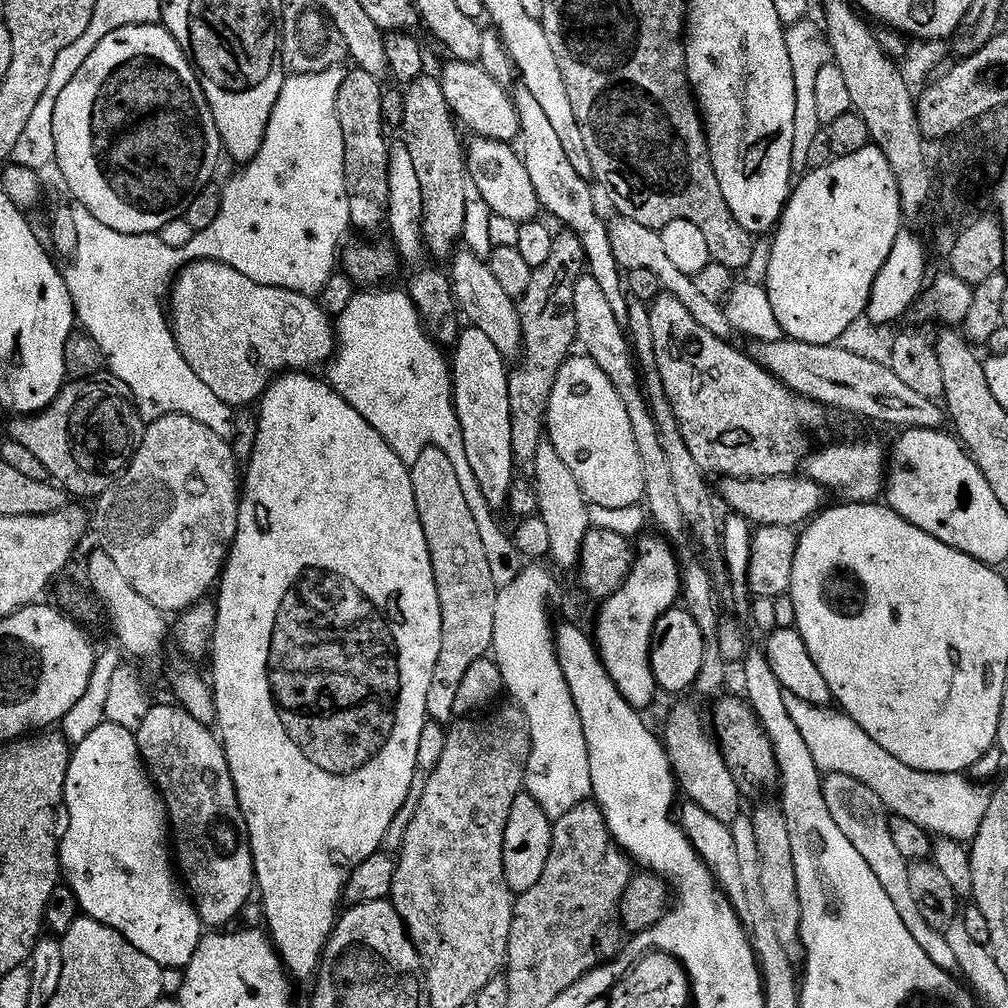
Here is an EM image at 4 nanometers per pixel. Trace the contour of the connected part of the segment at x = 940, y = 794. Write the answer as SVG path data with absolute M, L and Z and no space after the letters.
M786 695L786 710L790 710L798 734L802 734L806 746L810 746L814 766L818 766L820 773L850 774L850 778L858 778L858 782L870 786L870 790L882 798L893 817L914 822L914 826L922 826L922 830L933 837L970 842L978 834L978 826L982 826L982 818L986 818L990 796L987 791L975 788L980 786L967 775L914 770L906 766L906 762L898 762L894 754L886 754L858 722L831 707L819 708L802 698Z

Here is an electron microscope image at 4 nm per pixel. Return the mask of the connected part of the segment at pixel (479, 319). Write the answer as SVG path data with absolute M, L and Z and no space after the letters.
M467 250L457 251L451 257L450 263L452 291L456 294L456 302L463 319L471 327L487 334L506 358L519 357L524 347L520 309L517 301L510 294L506 294L506 290L502 290L498 278L494 278L491 263L479 260Z

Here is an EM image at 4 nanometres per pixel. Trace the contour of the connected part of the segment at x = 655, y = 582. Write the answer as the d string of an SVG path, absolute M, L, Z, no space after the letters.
M659 535L647 536L639 541L636 562L626 582L599 605L600 617L596 620L594 631L600 661L606 666L610 678L614 678L622 698L626 698L629 706L637 710L650 707L658 697L654 670L650 666L652 635L662 614L677 607L682 596L681 561L664 553L665 541Z

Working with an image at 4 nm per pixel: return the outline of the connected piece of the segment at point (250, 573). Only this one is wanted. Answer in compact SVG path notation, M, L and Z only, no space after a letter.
M301 370L298 372L287 371L277 376L268 385L268 391L264 393L258 404L258 409L260 408L260 412L258 411L258 438L254 442L254 454L246 461L246 471L242 476L238 530L232 543L232 549L228 551L228 562L225 564L218 581L220 597L215 597L214 600L216 632L212 636L212 647L210 649L210 661L212 660L210 685L216 699L218 736L224 745L224 753L226 754L226 762L230 766L234 790L238 794L240 809L246 818L248 837L254 858L254 870L256 871L256 888L258 889L259 899L264 904L266 931L268 930L269 934L272 935L271 947L275 948L280 959L284 961L285 969L295 979L297 976L300 980L309 979L311 981L319 973L320 964L324 958L324 948L328 945L328 939L331 938L333 930L336 929L336 921L342 908L344 890L348 887L348 879L352 877L358 866L362 866L362 862L366 862L366 858L370 858L375 852L379 852L385 847L387 831L393 828L394 818L402 810L403 803L406 802L407 795L410 792L411 783L418 771L416 766L418 762L418 741L422 738L424 725L429 723L430 720L426 710L426 694L430 694L430 678L434 678L434 666L438 666L438 654L442 650L442 606L438 602L438 586L434 578L434 566L430 562L430 550L426 546L426 534L422 534L422 522L418 518L418 506L414 506L414 486L412 485L410 468L398 458L398 454L391 449L385 438L378 434L374 426L370 426L370 422L362 414L352 409L332 388L330 383L323 379L322 381L315 380L314 377L308 375L312 374Z

